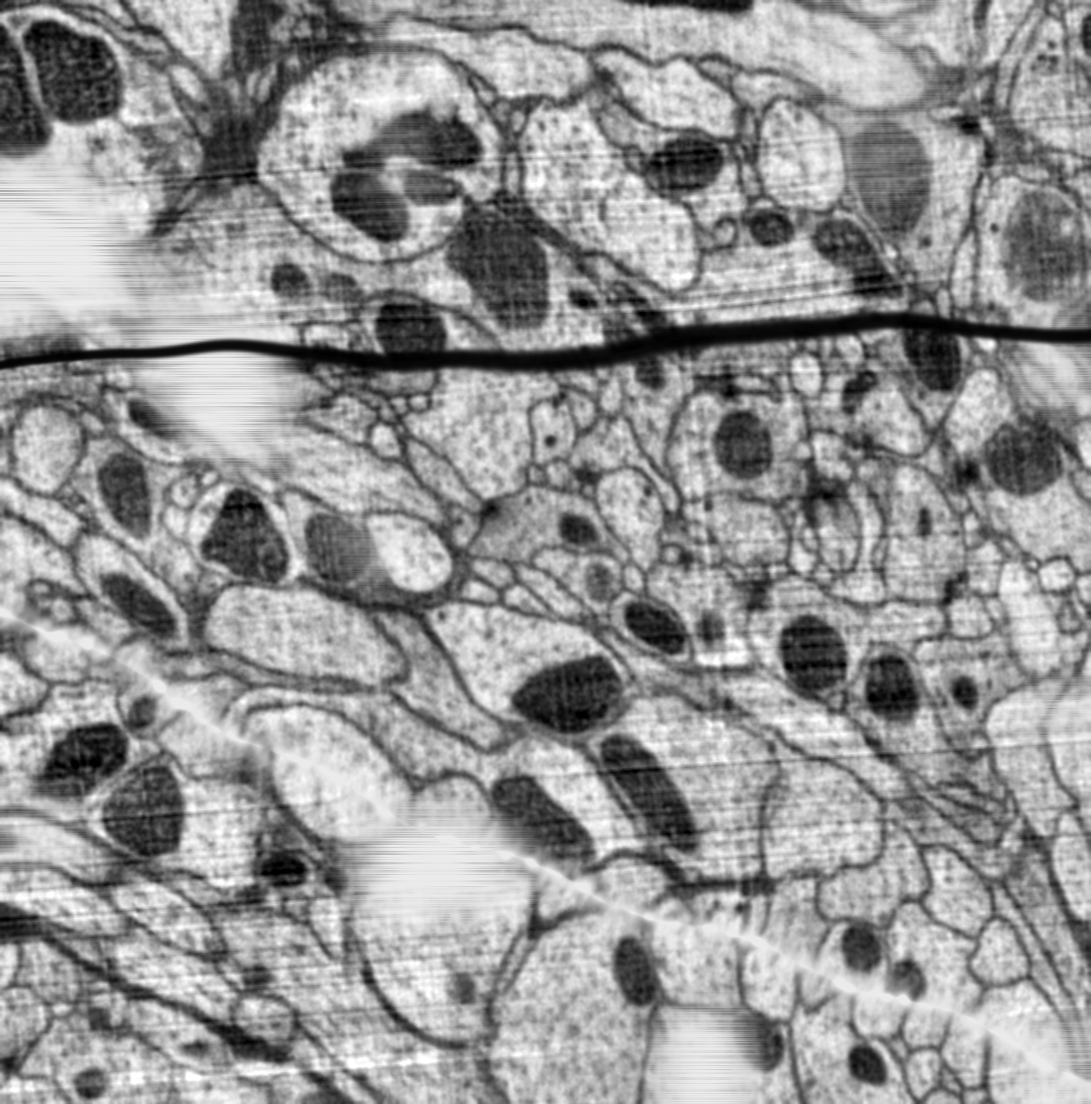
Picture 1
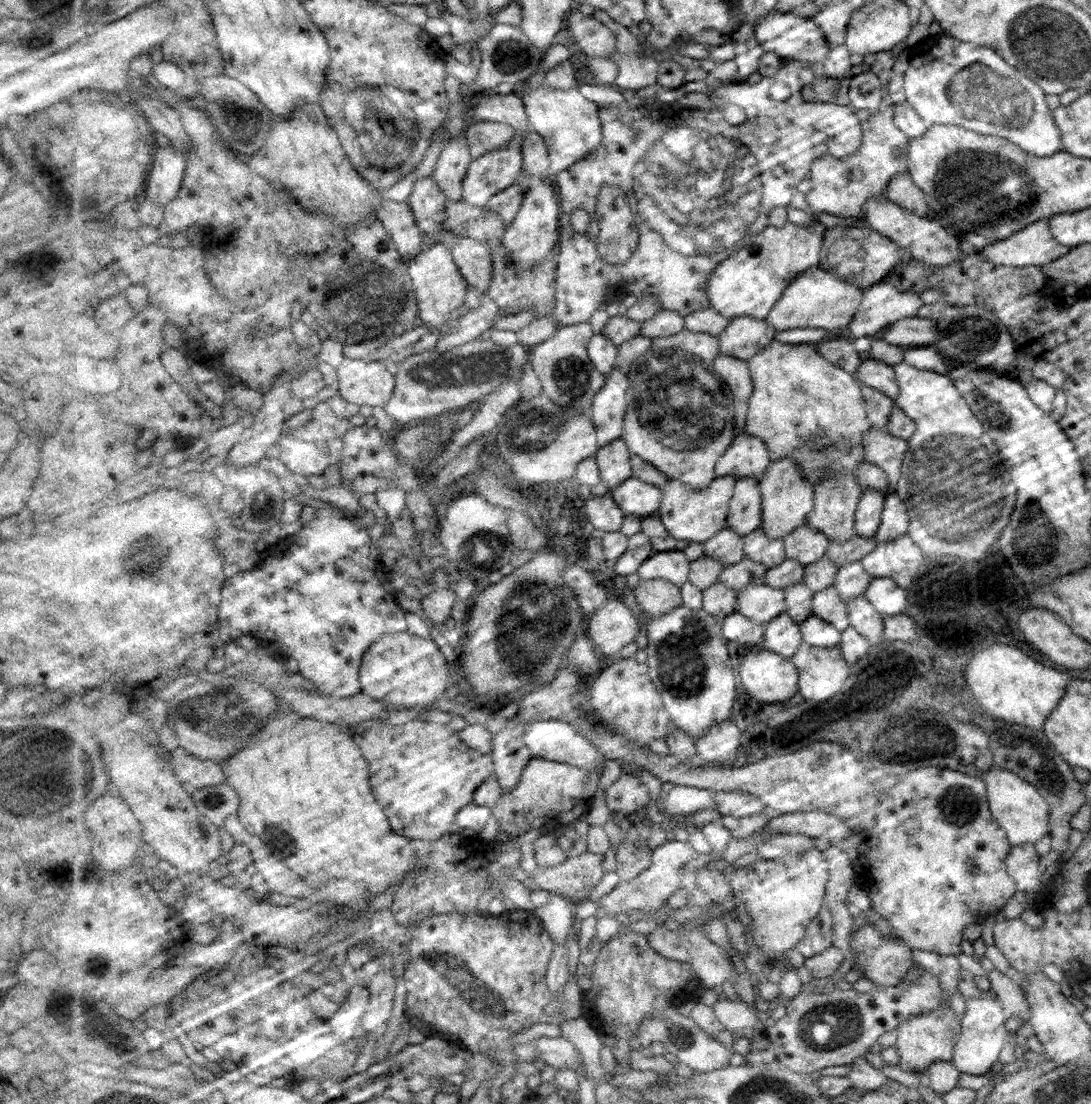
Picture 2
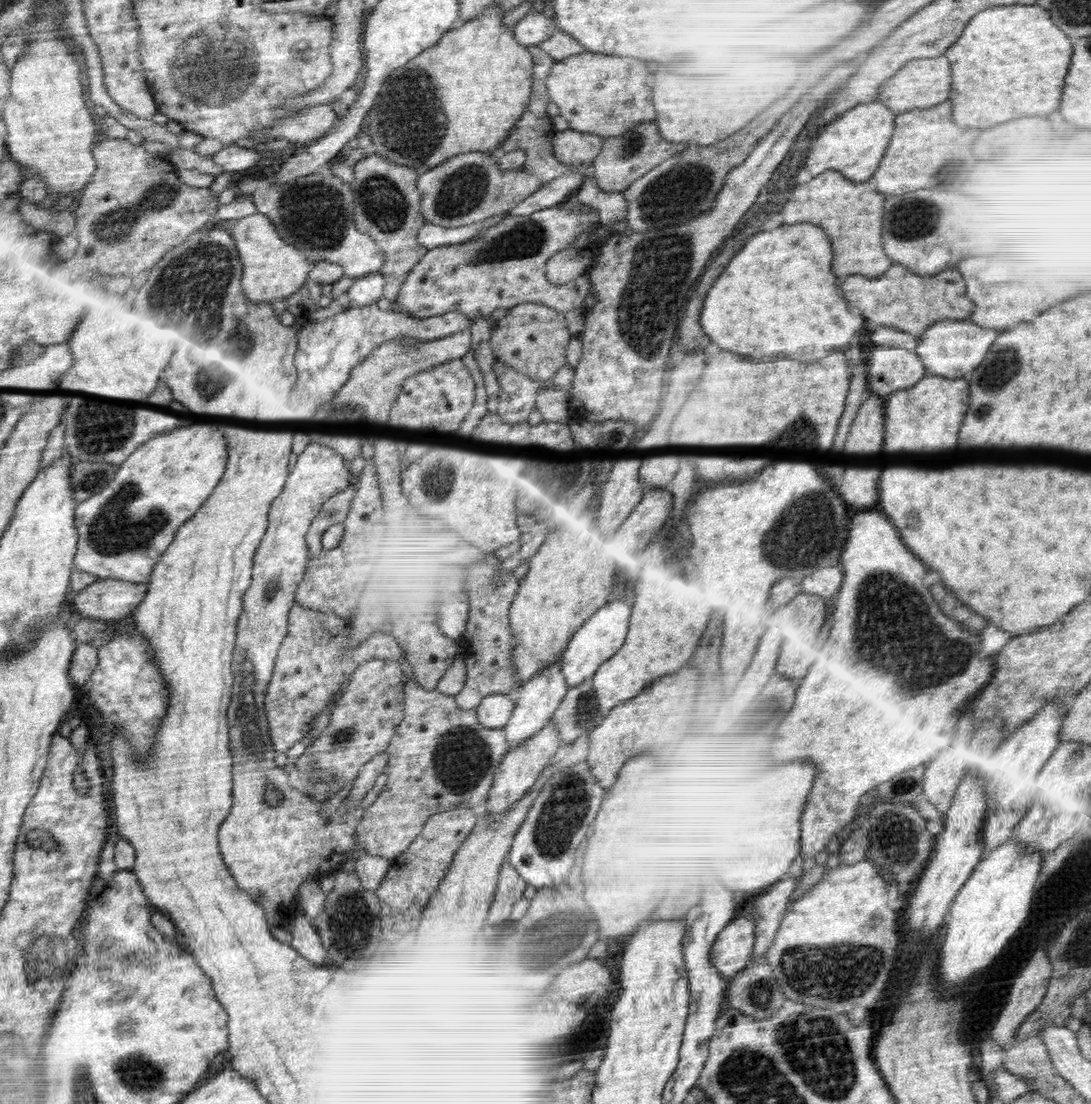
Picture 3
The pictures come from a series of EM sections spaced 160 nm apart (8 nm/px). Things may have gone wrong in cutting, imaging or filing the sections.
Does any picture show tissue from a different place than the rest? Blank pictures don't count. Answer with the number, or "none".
2

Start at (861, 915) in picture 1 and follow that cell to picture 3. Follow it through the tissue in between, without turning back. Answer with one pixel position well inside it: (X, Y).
(852, 215)

